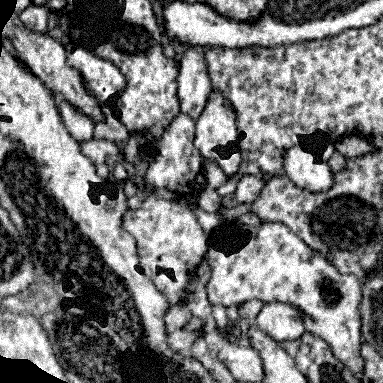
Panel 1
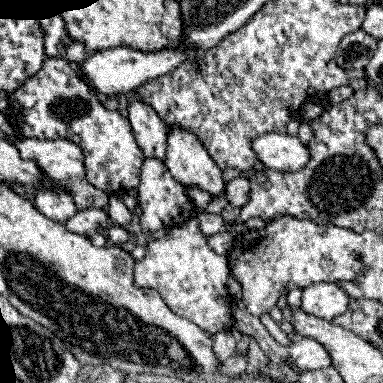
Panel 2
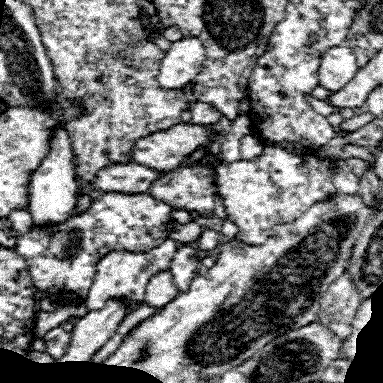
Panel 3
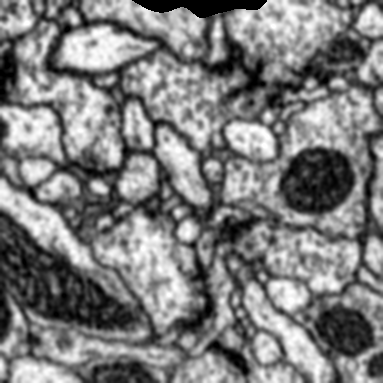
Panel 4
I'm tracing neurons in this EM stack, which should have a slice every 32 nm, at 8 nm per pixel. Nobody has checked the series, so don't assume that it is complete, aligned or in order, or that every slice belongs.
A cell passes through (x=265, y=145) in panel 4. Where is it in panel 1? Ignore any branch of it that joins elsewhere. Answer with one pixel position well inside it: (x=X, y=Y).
(x=309, y=172)

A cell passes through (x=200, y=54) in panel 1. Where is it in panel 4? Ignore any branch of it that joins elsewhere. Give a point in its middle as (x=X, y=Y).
(x=138, y=128)

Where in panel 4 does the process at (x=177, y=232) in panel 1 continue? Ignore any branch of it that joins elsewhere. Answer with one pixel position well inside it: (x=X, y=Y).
(x=163, y=273)

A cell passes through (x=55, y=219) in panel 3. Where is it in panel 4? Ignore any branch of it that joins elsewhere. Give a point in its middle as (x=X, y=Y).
(x=100, y=48)

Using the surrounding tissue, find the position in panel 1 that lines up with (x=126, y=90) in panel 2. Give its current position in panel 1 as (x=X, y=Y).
(x=190, y=47)

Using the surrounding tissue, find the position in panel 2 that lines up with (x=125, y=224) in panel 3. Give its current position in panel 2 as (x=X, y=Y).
(x=107, y=151)

